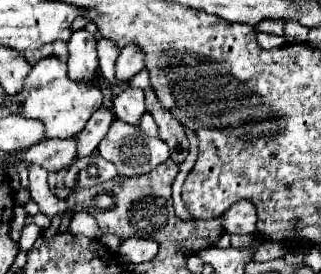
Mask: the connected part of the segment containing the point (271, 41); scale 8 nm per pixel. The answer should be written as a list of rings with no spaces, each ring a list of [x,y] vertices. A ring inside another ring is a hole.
[[[256,28],[256,36],[258,45],[262,49],[266,50],[275,47],[281,47],[284,43],[286,44],[287,42],[284,36],[274,36],[267,33],[261,33],[260,31],[257,30],[257,28]],[[281,39],[283,39],[283,41],[281,41]]]

